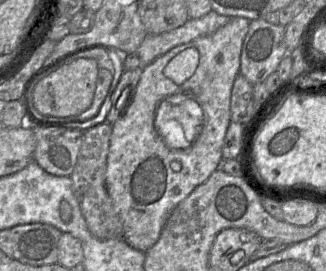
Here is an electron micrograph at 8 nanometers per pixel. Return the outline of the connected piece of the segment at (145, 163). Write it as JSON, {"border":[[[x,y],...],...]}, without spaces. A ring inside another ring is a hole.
{"border":[[[232,17],[228,23],[214,33],[198,37],[178,45],[154,59],[143,68],[136,87],[136,93],[125,114],[112,123],[107,154],[105,183],[109,196],[119,212],[123,223],[123,240],[132,248],[146,252],[158,240],[163,227],[175,207],[188,197],[210,175],[220,169],[223,163],[222,146],[231,122],[230,98],[234,80],[240,73],[240,56],[250,21]],[[162,100],[168,100],[169,109],[186,105],[197,109],[203,121],[193,143],[186,148],[170,148],[155,127],[156,109]]]}

